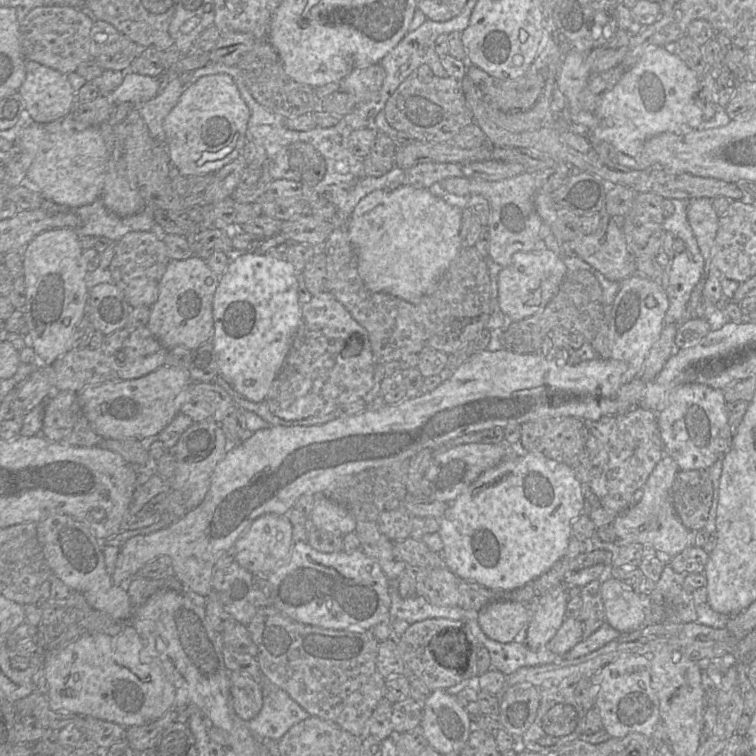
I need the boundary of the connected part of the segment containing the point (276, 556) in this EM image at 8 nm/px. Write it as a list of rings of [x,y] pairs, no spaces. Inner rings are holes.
[[[274,513],[258,517],[234,544],[235,562],[255,576],[265,577],[287,561],[294,542],[287,515]]]

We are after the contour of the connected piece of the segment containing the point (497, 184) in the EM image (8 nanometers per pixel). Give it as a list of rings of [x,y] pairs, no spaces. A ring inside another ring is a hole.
[[[530,171],[499,181],[450,177],[440,183],[449,194],[456,196],[481,195],[489,201],[491,205],[490,221],[487,227],[489,257],[502,267],[510,265],[514,253],[533,251],[538,239],[544,240],[548,234],[552,234],[535,209],[535,176]]]

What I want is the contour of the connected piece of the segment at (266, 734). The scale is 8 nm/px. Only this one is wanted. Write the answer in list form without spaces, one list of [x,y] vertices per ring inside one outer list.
[[[263,678],[263,705],[256,717],[248,722],[249,729],[259,739],[278,742],[297,723],[310,715],[284,690]]]

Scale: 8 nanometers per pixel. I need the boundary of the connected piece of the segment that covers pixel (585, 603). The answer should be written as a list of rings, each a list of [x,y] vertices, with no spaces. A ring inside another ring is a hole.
[[[593,580],[580,590],[582,608],[578,620],[582,626],[582,639],[588,638],[606,621],[600,590],[600,580]]]

